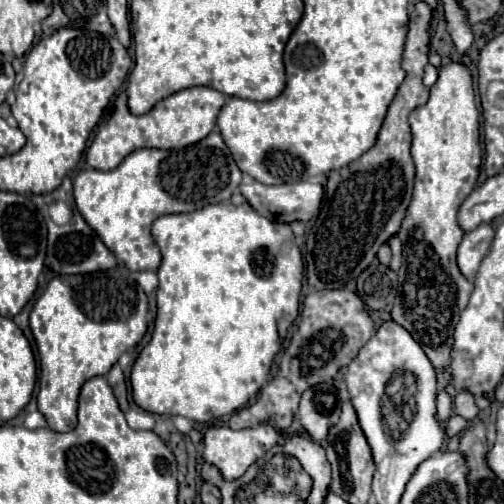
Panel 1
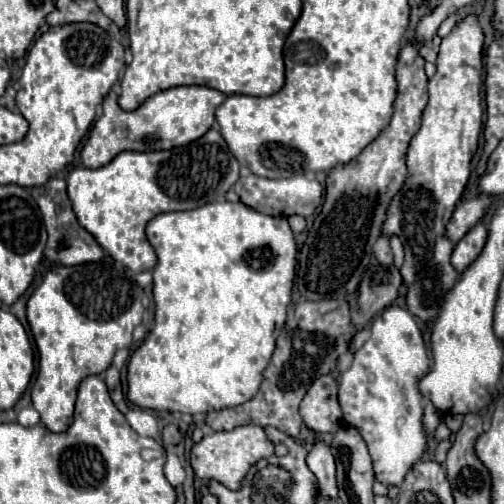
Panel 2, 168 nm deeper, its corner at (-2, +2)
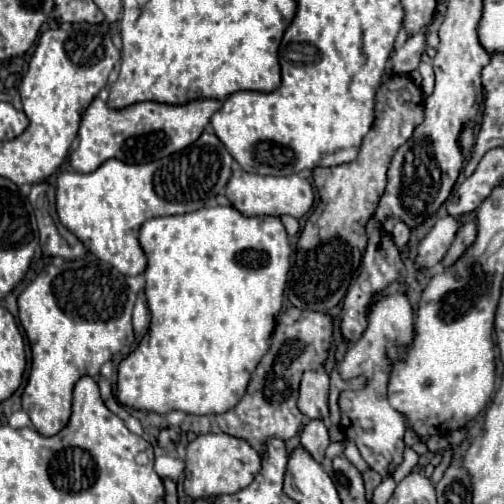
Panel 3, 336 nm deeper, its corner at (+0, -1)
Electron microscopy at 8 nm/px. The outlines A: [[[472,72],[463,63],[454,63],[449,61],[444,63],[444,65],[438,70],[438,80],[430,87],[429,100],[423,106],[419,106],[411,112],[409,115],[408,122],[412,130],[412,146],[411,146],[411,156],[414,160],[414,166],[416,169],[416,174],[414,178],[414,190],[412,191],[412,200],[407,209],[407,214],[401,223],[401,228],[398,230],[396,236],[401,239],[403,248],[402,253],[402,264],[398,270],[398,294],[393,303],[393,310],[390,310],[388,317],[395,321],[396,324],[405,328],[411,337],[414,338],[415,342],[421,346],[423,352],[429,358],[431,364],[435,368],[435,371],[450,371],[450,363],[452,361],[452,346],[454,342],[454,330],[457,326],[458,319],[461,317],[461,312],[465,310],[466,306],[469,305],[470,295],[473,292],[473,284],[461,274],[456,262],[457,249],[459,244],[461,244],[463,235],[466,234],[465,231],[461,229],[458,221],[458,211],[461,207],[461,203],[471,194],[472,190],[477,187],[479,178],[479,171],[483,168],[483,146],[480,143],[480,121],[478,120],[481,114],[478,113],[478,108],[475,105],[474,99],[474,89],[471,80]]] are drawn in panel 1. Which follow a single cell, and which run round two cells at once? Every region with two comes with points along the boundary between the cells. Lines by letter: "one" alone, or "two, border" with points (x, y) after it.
A: one

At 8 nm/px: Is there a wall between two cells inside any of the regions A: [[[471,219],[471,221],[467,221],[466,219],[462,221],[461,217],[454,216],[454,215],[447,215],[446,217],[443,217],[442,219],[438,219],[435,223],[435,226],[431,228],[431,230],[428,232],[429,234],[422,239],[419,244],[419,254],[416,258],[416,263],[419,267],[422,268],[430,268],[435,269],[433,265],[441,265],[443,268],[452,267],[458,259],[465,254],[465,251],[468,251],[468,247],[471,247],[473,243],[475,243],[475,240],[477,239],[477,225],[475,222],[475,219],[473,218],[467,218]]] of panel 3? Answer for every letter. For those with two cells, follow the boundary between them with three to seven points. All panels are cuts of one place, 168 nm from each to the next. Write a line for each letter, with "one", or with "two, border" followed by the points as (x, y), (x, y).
A: two, border (462, 221), (452, 243), (442, 257), (441, 264)

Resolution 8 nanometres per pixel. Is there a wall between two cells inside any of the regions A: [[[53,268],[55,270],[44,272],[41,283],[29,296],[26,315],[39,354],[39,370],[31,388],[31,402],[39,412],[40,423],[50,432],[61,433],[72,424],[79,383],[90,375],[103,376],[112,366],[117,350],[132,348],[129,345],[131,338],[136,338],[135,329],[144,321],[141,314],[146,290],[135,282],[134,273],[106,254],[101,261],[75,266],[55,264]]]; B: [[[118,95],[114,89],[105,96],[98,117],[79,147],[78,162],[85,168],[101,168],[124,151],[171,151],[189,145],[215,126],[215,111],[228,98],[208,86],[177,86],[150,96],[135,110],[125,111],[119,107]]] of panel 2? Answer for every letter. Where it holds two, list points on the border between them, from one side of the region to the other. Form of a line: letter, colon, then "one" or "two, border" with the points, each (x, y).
A: one
B: one

